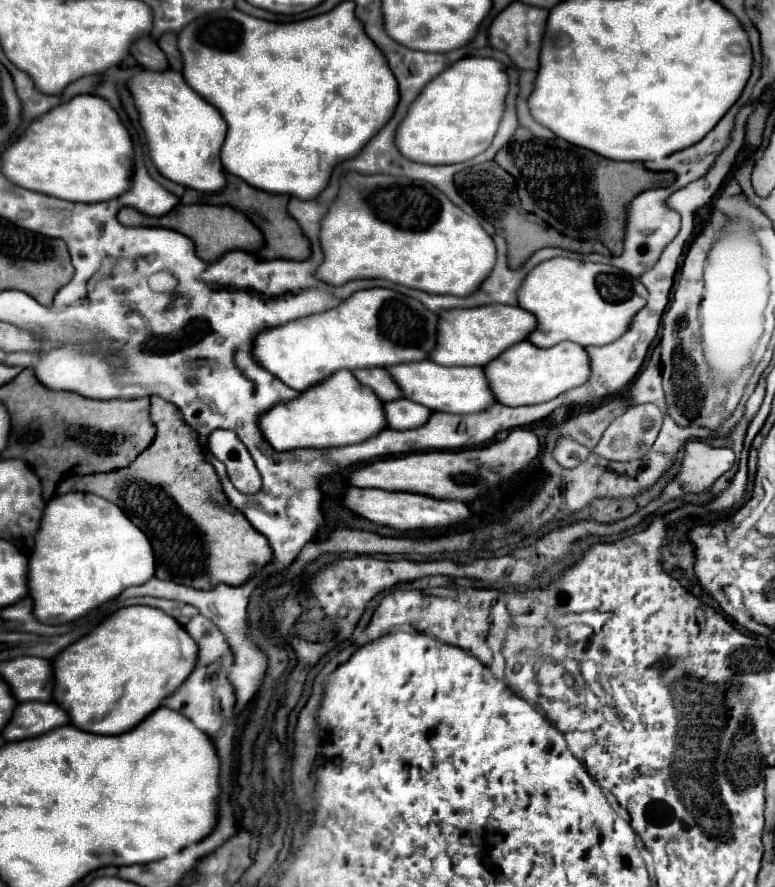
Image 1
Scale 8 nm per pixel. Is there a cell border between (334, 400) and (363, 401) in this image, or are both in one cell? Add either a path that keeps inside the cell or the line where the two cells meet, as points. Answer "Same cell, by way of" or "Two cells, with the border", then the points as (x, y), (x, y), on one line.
Same cell, by way of (349, 397)

